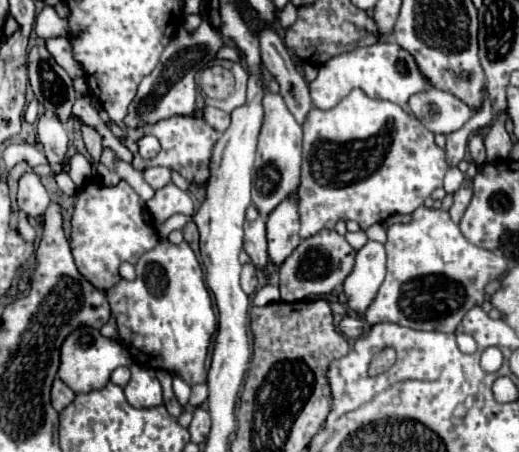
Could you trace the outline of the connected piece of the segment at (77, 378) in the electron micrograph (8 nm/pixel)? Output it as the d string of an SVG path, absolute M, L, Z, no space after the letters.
M79 327L75 333L71 333L71 337L67 337L67 341L63 343L61 349L61 367L59 367L59 377L63 379L63 383L67 383L75 393L89 393L95 389L103 389L109 383L109 377L113 373L113 369L121 367L121 365L131 365L131 357L129 353L121 347L115 345L111 339L103 337L99 333L99 329L91 329L91 327Z

